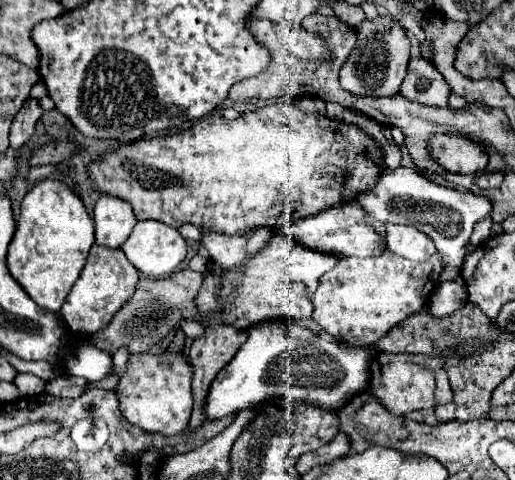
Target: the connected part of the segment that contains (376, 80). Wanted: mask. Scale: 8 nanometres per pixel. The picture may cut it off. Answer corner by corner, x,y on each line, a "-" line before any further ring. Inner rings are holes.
378,16
374,20
364,20
356,28
356,44
348,56
348,60
340,68
340,84
362,96
394,96
406,76
408,60
410,60
410,38
406,30
394,16

